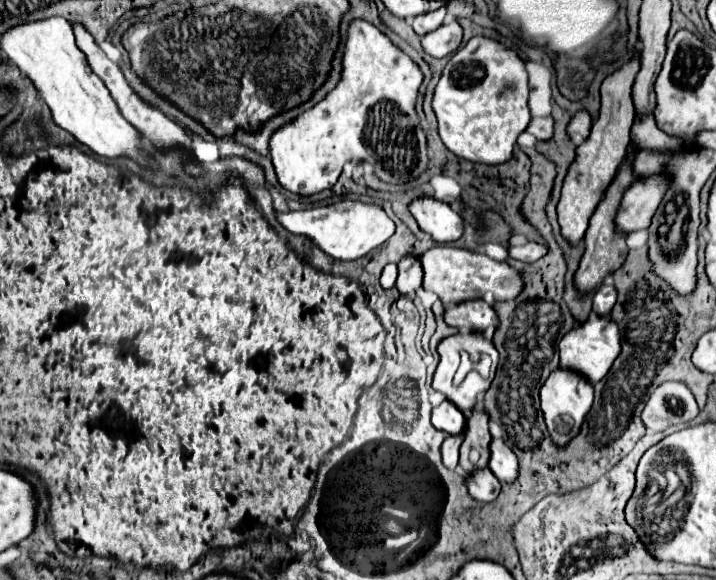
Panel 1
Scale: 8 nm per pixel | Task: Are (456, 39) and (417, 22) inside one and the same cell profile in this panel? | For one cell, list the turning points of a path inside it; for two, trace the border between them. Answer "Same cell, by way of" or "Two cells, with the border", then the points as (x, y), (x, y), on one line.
Two cells, with the border (422, 37), (424, 37), (426, 33), (431, 33), (432, 31), (439, 29), (440, 25), (443, 25), (447, 20)

